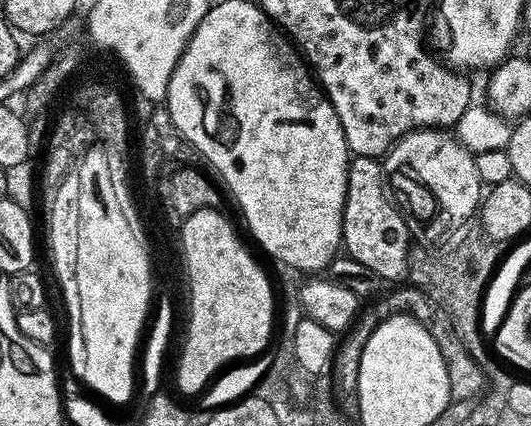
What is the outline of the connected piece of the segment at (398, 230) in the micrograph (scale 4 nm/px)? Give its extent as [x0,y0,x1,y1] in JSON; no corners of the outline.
[342,155,410,280]

